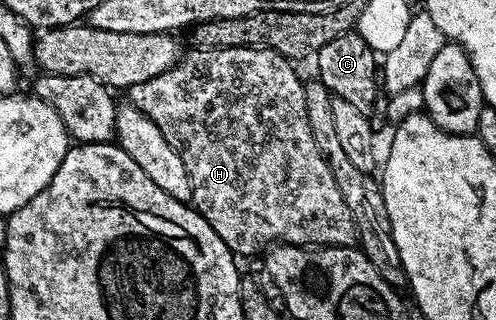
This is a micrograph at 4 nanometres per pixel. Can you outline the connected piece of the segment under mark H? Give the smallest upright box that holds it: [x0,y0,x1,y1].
[127,48,359,257]

